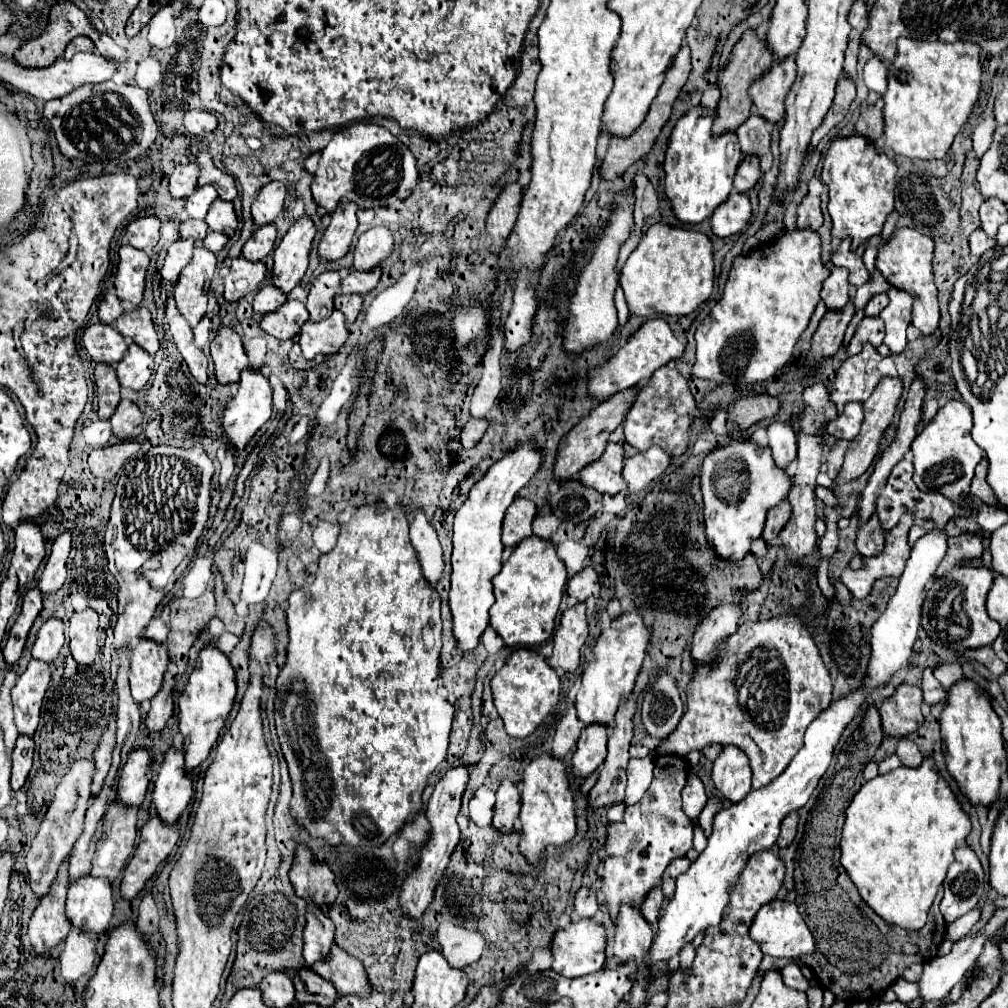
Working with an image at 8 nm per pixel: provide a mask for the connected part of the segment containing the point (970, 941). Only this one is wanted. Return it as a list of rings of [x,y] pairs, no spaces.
[[[976,931],[956,941],[948,955],[932,957],[932,961],[926,961],[924,973],[918,981],[922,999],[932,1001],[946,997],[950,989],[964,977],[964,973],[976,965],[988,939],[990,937],[986,933]]]

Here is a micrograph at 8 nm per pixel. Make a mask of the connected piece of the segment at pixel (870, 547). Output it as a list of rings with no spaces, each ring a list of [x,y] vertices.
[[[872,515],[868,519],[868,523],[864,523],[862,527],[858,527],[858,533],[856,533],[856,549],[864,557],[870,557],[870,555],[880,553],[882,547],[884,547],[884,533],[880,529],[878,517]]]

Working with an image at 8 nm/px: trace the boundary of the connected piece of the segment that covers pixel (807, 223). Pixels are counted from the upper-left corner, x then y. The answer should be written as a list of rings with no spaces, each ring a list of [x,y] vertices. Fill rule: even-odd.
[[[806,195],[804,201],[798,205],[798,229],[816,229],[822,225],[822,211],[820,211],[820,197]]]

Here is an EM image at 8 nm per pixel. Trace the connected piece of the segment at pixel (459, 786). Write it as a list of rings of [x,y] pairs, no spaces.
[[[460,765],[456,769],[446,771],[434,783],[434,791],[432,791],[432,795],[426,803],[426,817],[430,821],[432,837],[426,843],[426,847],[418,853],[418,865],[416,865],[416,869],[412,869],[412,873],[408,875],[408,879],[402,885],[402,891],[400,891],[400,909],[402,909],[402,915],[408,917],[408,919],[418,921],[424,915],[424,911],[432,903],[434,889],[440,883],[440,877],[444,875],[444,869],[450,861],[450,855],[460,841],[460,829],[458,829],[458,823],[456,823],[456,817],[460,813],[460,799],[462,799],[462,793],[464,793],[466,785],[468,785],[468,779],[470,779],[470,767]]]

